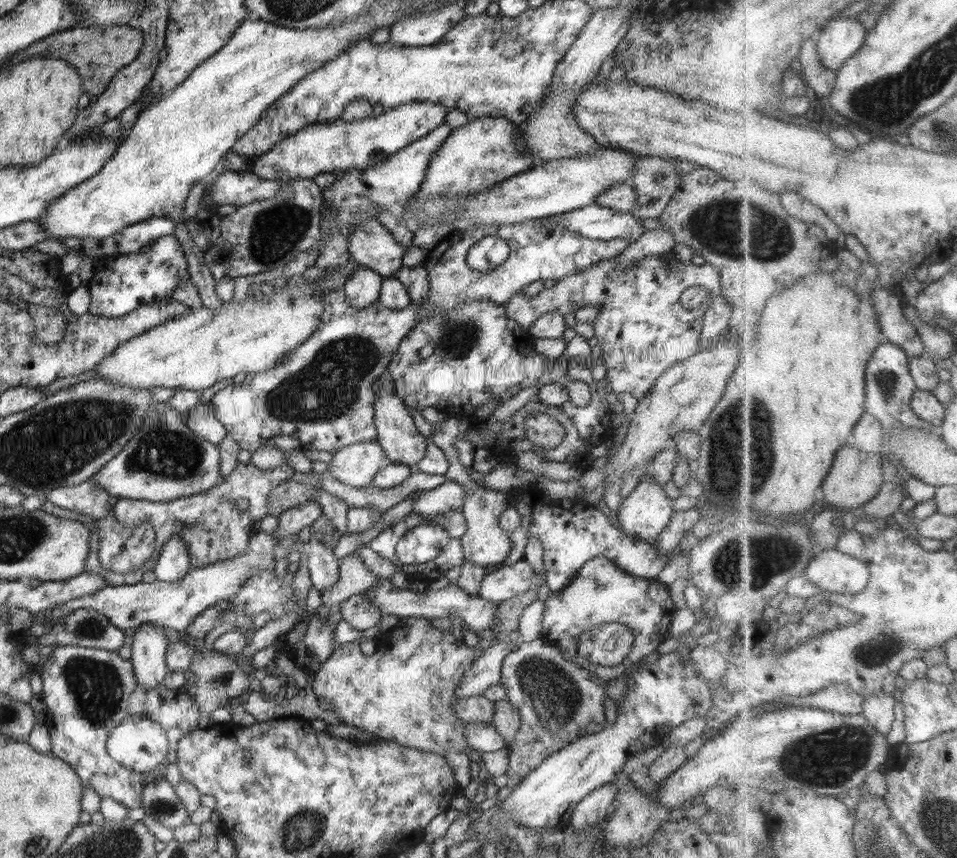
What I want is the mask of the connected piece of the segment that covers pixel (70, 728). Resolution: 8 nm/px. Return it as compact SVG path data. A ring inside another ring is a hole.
M76 645L55 647L50 657L42 657L43 669L40 672L43 680L40 698L49 714L44 725L52 741L51 754L70 765L83 787L92 788L101 799L112 798L128 808L140 808L144 786L163 779L165 768L176 761L176 745L180 738L199 728L198 702L183 687L166 688L164 682L151 689L141 687L130 660L122 658L117 652ZM132 714L158 722L169 738L168 759L153 771L139 773L125 768L106 751L110 732Z

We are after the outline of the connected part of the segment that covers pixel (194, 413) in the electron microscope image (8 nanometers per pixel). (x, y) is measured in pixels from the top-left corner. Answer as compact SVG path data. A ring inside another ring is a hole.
M206 402L189 410L187 427L196 436L217 445L227 435L227 428L217 419L214 406Z

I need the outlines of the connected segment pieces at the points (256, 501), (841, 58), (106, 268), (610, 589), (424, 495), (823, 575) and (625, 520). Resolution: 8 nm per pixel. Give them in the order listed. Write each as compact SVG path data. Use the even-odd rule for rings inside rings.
M239 462L231 473L228 473L221 479L220 483L210 490L168 502L148 502L147 500L122 498L111 508L111 511L114 513L116 521L126 528L139 527L149 521L152 528L156 530L155 534L158 534L158 550L167 543L167 540L170 540L173 536L179 536L188 549L191 567L202 568L218 561L237 557L248 550L250 533L260 530L260 522L269 516L266 506L271 490L274 490L279 484L290 480L294 472L294 469L286 462L272 470L260 470L252 464ZM240 498L246 499L246 502L248 502L248 507L245 510L237 509L233 503L233 500Z
M839 16L832 20L819 37L823 63L839 71L868 42L868 30L857 16Z
M173 235L154 240L146 253L124 254L104 258L86 284L91 294L89 314L105 318L124 317L141 305L171 297L178 285L190 280L182 246Z
M606 557L589 560L579 569L572 582L560 592L552 593L545 601L541 636L556 645L562 654L578 666L592 671L605 682L623 676L632 664L644 660L657 650L658 644L667 639L677 608L670 598L669 587L657 579L632 576L618 568ZM605 622L625 624L634 633L633 645L628 656L616 666L602 666L581 658L577 651L581 631L591 630Z
M454 481L443 482L438 488L417 491L413 496L412 514L423 517L436 517L453 510L461 511L465 503L466 489Z
M838 548L817 553L806 572L808 578L829 593L859 593L866 590L872 569Z
M646 474L638 486L625 498L615 512L613 521L624 534L655 544L658 534L670 524L674 511L674 501L668 496L670 492L665 486L658 484L650 475Z

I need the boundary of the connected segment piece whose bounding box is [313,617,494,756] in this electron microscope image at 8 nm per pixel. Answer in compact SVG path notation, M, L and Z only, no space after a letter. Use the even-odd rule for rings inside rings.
M400 617L396 621L396 626L394 626L394 632L389 632L390 636L388 636L388 644L386 644L386 650L390 650L390 656L386 658L378 658L378 657L370 657L366 656L360 651L360 647L358 643L338 643L332 656L320 667L320 670L314 674L314 691L315 695L322 699L326 698L326 700L331 700L334 704L334 714L338 716L338 719L342 720L342 723L348 726L359 727L366 732L369 732L376 739L390 740L394 743L408 747L410 749L415 749L422 752L430 752L433 754L438 754L441 756L445 756L446 753L452 752L464 752L468 750L468 746L466 743L466 739L463 736L464 727L463 723L456 717L456 711L451 707L452 696L454 696L454 692L459 685L460 679L463 677L463 674L468 670L468 667L473 663L473 660L481 655L481 652L489 647L493 640L486 641L482 639L480 640L480 645L475 649L472 649L464 643L464 639L459 639L451 633L451 631L439 630L433 625L428 623L428 618L422 617L410 617L403 618Z

